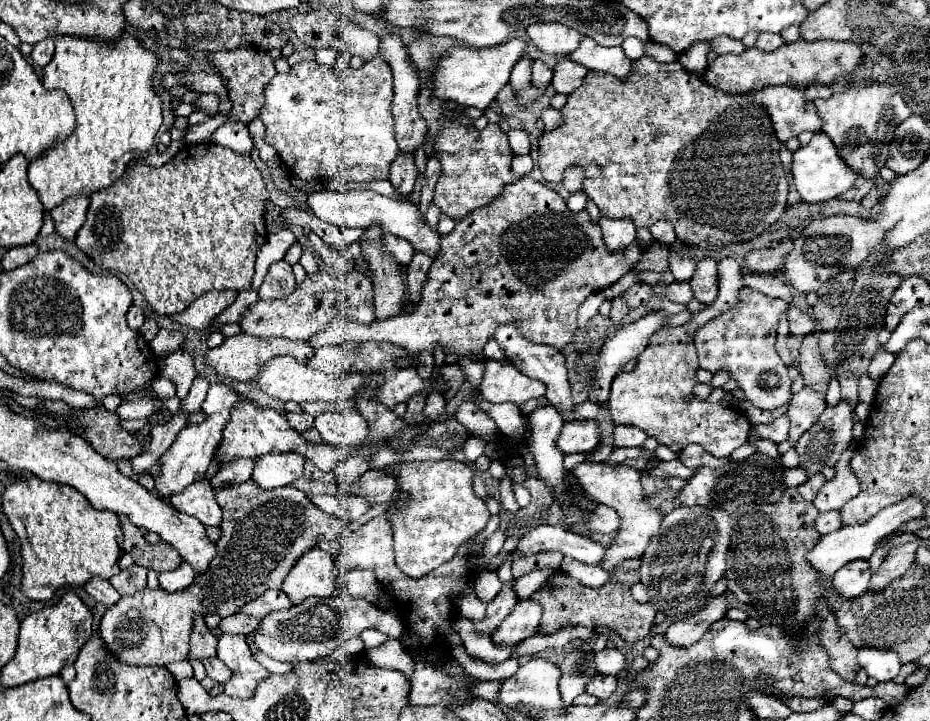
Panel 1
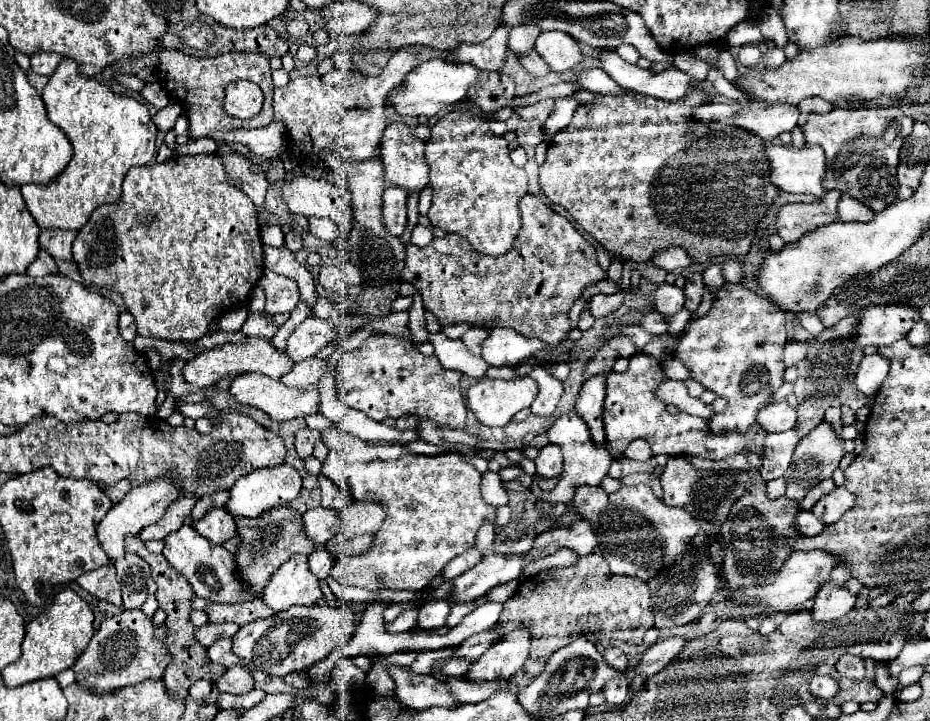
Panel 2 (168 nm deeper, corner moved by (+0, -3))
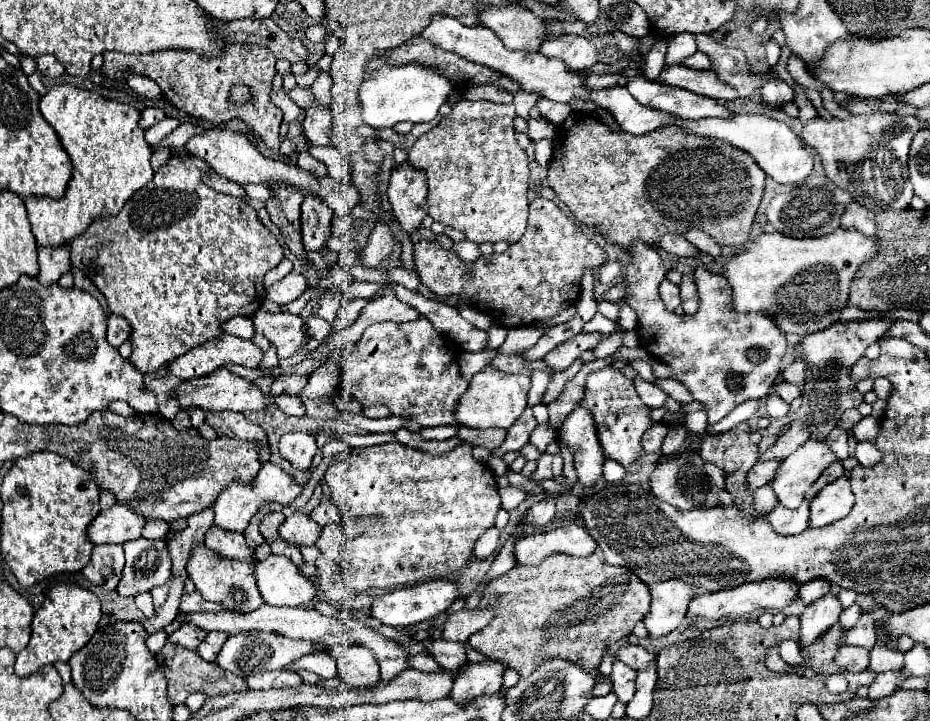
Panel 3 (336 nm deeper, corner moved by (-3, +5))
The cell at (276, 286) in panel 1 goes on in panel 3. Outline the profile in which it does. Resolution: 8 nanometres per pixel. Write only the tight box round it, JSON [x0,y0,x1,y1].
[266,271,308,305]

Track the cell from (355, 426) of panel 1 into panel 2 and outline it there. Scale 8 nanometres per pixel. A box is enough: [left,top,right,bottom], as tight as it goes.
[321,429,497,591]

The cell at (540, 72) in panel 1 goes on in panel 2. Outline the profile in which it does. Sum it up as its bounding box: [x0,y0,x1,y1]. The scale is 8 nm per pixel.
[517,51,549,75]

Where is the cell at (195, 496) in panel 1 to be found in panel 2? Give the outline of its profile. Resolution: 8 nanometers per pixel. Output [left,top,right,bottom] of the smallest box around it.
[193,509,237,545]

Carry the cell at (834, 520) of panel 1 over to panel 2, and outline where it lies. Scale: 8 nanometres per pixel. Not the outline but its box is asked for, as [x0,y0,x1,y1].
[795,511,825,537]

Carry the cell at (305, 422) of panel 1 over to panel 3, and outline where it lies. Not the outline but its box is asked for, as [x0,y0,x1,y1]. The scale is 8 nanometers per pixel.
[280,433,316,469]

